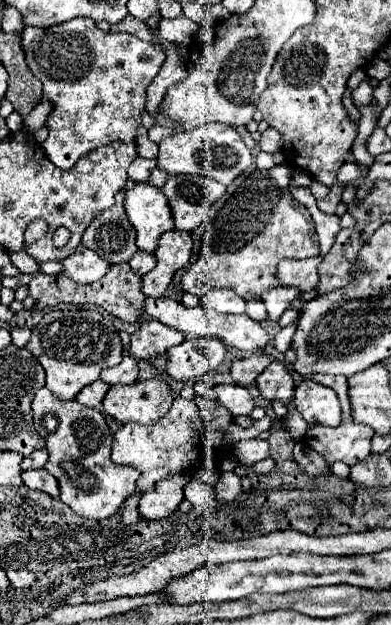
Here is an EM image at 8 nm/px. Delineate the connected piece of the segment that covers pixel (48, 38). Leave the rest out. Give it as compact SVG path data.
M77 17L55 27L25 27L23 49L27 65L43 83L43 95L53 103L53 111L47 119L49 137L43 143L43 151L49 161L59 169L71 169L79 157L111 141L133 141L137 127L141 125L141 111L145 109L145 91L153 77L159 73L165 53L159 45L145 43L131 33L103 33L91 19Z

